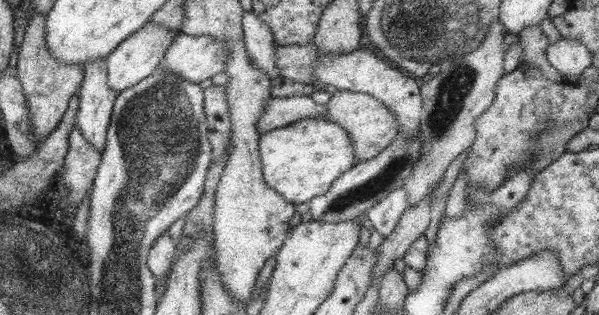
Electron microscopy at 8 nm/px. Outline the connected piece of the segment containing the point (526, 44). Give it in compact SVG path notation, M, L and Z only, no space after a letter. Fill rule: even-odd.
M528 25L520 31L518 35L520 44L522 45L522 55L520 60L528 61L532 65L536 65L542 73L542 77L546 77L548 81L563 83L567 80L557 69L554 69L548 60L546 60L545 49L548 47L548 40L542 33L540 26Z

